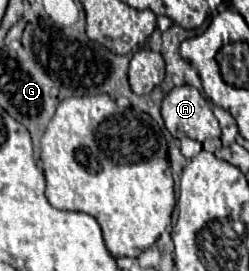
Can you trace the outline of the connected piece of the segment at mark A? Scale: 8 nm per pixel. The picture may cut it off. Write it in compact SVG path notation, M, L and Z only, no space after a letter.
M194 86L172 88L162 100L162 118L174 138L192 138L198 142L220 138L220 126L210 104Z

